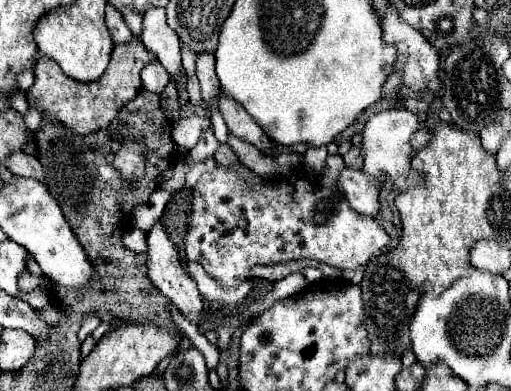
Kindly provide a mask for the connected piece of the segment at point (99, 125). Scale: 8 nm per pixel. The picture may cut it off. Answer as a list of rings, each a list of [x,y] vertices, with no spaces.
[[[134,36],[130,42],[114,46],[110,66],[100,76],[100,80],[96,80],[96,82],[76,82],[76,80],[68,78],[54,60],[48,60],[48,56],[40,56],[36,66],[34,66],[36,82],[28,90],[28,98],[34,98],[36,106],[42,112],[48,112],[54,120],[62,122],[64,126],[72,128],[76,134],[84,136],[84,134],[106,128],[116,118],[120,108],[140,92],[140,88],[142,88],[140,70],[152,58],[154,56],[144,48],[142,40],[138,36]]]

